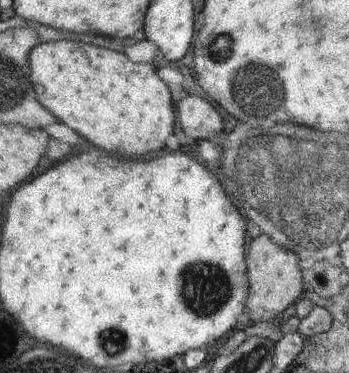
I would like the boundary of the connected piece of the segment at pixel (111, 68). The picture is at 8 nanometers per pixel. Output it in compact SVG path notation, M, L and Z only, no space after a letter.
M61 40L61 41L49 41L47 43L40 43L32 49L32 70L31 70L31 84L35 86L38 101L44 105L44 108L48 108L57 120L64 122L66 126L70 126L72 130L76 130L80 136L84 136L90 144L94 144L96 148L100 150L106 150L114 156L118 156L118 152L122 154L128 154L128 156L140 156L144 152L156 152L162 148L162 142L164 138L172 132L172 124L174 124L174 113L172 112L172 106L170 106L170 92L168 88L154 76L154 70L150 65L146 64L132 64L125 54L118 54L118 52L112 52L112 50L106 50L106 47L101 43L98 46L92 46L92 44L82 43L80 41L74 42L74 40Z

